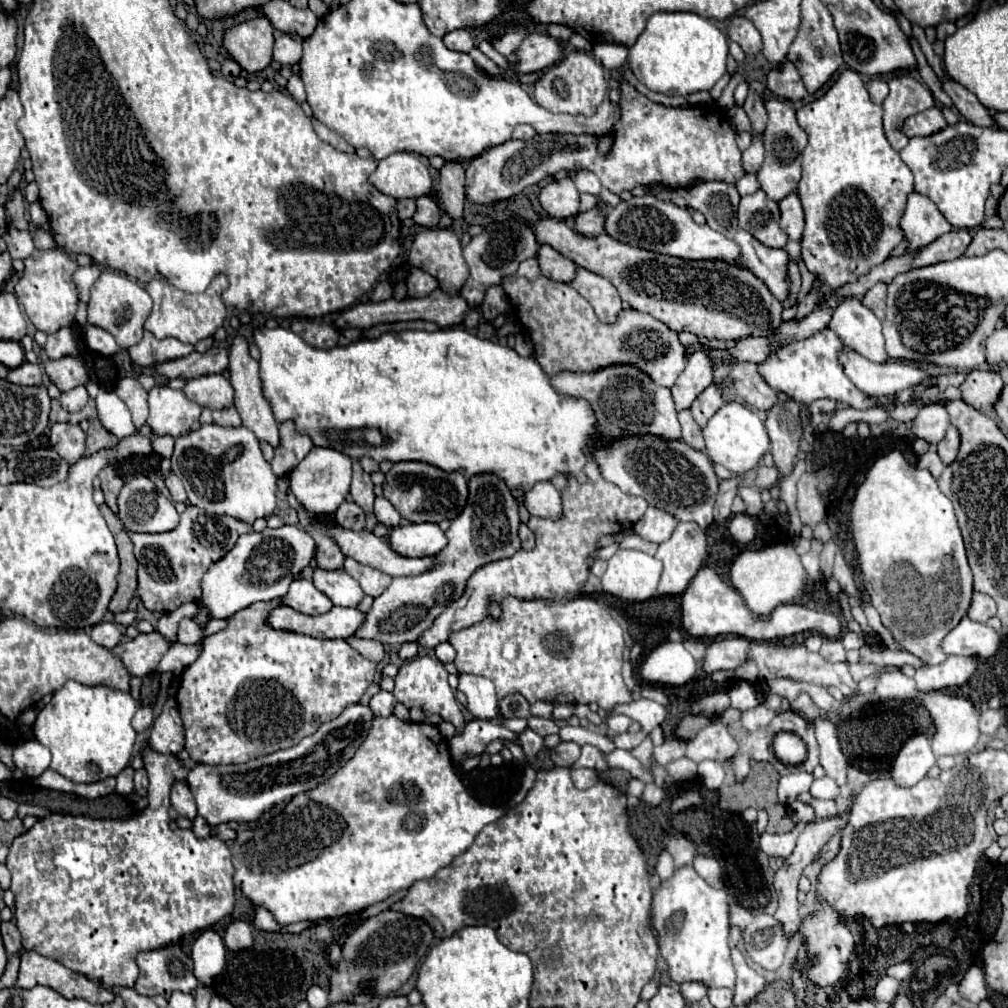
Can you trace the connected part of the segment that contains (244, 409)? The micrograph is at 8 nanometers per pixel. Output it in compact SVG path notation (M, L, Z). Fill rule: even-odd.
M236 335L230 345L230 383L234 387L234 405L242 417L242 425L248 427L260 441L272 445L274 449L280 445L280 433L278 425L274 421L274 415L270 411L270 405L262 397L262 383L258 373L258 361L254 361L248 353L248 343L242 335Z

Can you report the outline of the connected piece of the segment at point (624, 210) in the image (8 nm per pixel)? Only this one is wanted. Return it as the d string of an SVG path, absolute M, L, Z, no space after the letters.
M646 193L644 197L632 197L630 201L620 201L616 207L608 209L604 227L610 237L626 245L680 259L722 259L734 263L734 259L740 255L740 249L734 241L726 239L722 233L710 229L708 225L696 225L688 209L660 201L650 193Z

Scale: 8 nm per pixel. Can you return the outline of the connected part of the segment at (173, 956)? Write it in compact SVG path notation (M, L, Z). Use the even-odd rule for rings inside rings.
M180 943L142 951L138 953L136 963L140 967L140 977L134 989L140 995L162 995L164 999L170 999L174 991L192 993L198 987L198 979L194 977L194 961L182 951Z

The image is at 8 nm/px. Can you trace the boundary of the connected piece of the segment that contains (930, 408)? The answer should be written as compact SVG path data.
M936 403L936 405L926 405L920 409L918 417L914 419L912 433L918 439L924 439L926 443L940 443L948 427L950 427L948 413L944 405Z

